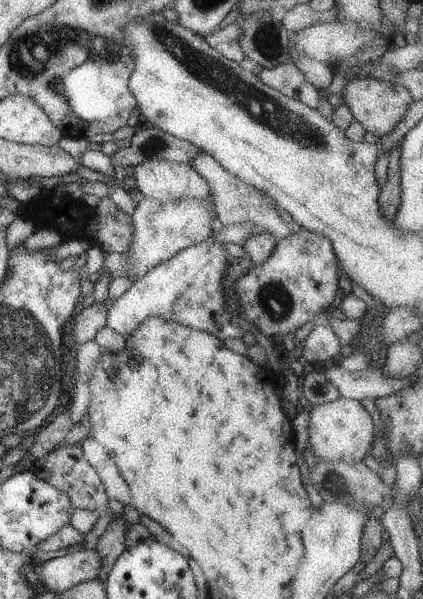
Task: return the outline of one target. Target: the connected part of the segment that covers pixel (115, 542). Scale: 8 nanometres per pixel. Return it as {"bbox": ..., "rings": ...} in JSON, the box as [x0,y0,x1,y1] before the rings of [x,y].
{"bbox":[96,515,128,582],"rings":[[[122,515],[115,516],[107,530],[100,536],[96,551],[100,556],[101,566],[97,578],[106,582],[108,574],[119,555],[127,548],[125,544],[128,524],[122,519]]]}

